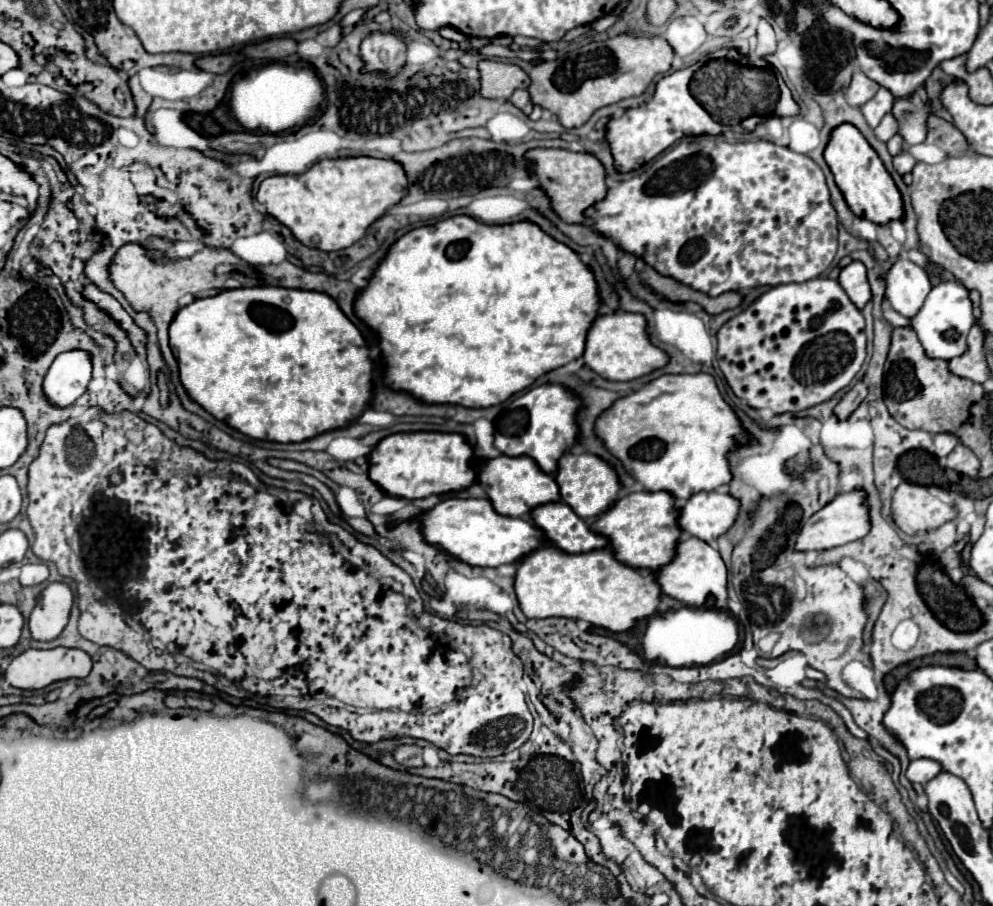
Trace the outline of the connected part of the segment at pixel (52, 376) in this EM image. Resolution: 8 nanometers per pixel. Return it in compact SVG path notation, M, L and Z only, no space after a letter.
M68 350L56 356L44 376L44 394L54 406L70 406L80 398L92 378L92 356L86 350Z

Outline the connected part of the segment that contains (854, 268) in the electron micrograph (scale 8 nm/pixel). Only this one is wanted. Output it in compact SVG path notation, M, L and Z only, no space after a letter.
M852 262L846 268L842 268L838 282L846 290L850 300L856 304L856 308L862 310L870 302L872 292L866 276L866 266L862 262Z

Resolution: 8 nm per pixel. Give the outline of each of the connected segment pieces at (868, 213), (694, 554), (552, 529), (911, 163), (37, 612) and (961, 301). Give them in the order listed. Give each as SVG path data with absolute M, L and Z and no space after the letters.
M842 124L832 132L832 138L824 150L824 160L830 166L838 188L842 190L850 210L874 224L888 224L892 220L904 220L904 204L900 190L896 188L892 176L888 176L886 166L866 138L852 124Z
M686 538L676 548L676 558L658 570L658 582L662 594L672 596L694 608L724 610L728 604L728 570L716 548L700 538Z
M552 502L538 506L530 512L536 526L540 526L548 540L560 550L578 554L606 548L610 542L602 534L590 530L590 526L564 502Z
M900 152L898 156L894 156L894 168L896 168L900 174L910 172L914 166L916 166L916 160L914 160L914 156L910 156L908 152Z
M50 582L38 596L28 618L34 640L54 640L66 626L72 608L72 590L64 582Z
M946 280L934 286L920 308L920 312L910 320L914 326L914 332L918 334L920 344L924 346L926 354L930 358L940 358L940 360L952 360L956 356L966 354L968 344L966 336L974 324L972 316L972 302L968 298L968 290L958 282L958 280Z

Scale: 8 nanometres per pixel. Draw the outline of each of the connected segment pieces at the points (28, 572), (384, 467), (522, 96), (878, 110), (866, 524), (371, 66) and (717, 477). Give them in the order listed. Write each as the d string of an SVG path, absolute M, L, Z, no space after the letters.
M22 564L20 568L20 584L22 586L36 586L48 580L48 566L46 564Z
M408 432L390 434L378 442L370 454L370 478L390 496L406 500L430 494L448 494L470 488L478 478L474 446L462 434L446 432Z
M516 90L512 96L510 96L510 102L514 104L514 106L518 106L524 114L530 114L532 112L532 100L530 100L530 94L528 94L528 90Z
M880 88L880 90L876 92L876 96L874 96L872 100L868 100L860 110L862 110L862 114L866 116L868 124L870 124L872 128L876 128L878 122L880 122L880 118L882 118L886 112L892 110L892 102L896 102L896 96L894 96L894 94L888 94L888 90Z
M850 490L850 492L838 494L830 504L826 504L822 510L818 510L804 524L804 528L798 534L796 550L828 550L828 548L836 548L846 542L864 538L872 528L870 508L866 504L866 498L868 498L868 494L864 490Z
M372 32L360 46L360 54L366 62L366 70L384 70L394 76L406 60L406 44L392 34Z
M664 374L642 390L620 398L610 410L606 410L596 422L596 434L604 440L606 448L618 456L626 470L644 486L648 492L666 490L676 498L676 504L684 506L688 498L702 490L716 490L732 482L732 470L728 454L736 448L750 444L752 436L742 426L736 412L720 396L716 380L710 374Z

